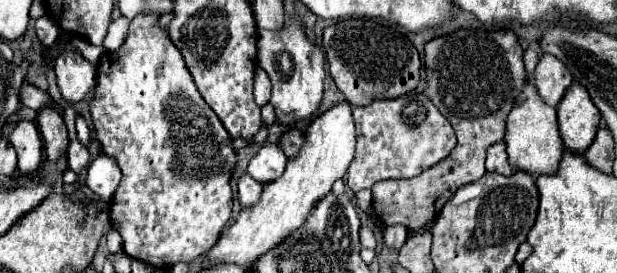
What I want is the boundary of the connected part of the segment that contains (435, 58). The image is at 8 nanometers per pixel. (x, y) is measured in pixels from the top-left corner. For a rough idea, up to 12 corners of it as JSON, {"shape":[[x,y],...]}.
{"shape":[[513,31],[425,43],[425,93],[453,151],[373,185],[373,211],[411,231],[485,175],[485,151],[527,73]]}

